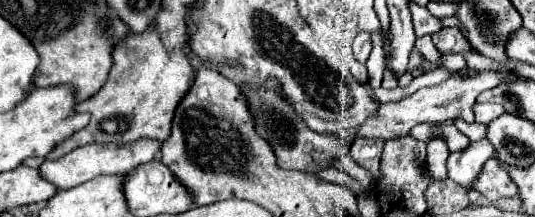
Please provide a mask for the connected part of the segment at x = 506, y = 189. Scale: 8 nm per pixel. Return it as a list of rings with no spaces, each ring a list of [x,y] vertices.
[[[490,157],[488,163],[484,163],[476,183],[472,183],[472,189],[480,191],[484,197],[492,195],[492,201],[500,197],[518,195],[518,187],[512,183],[508,171],[504,171],[504,167],[500,167],[500,163],[494,157]]]

